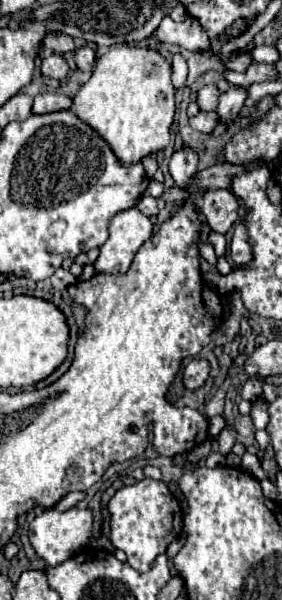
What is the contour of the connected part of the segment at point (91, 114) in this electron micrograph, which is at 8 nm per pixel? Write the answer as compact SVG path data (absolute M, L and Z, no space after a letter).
M118 46L110 48L104 56L96 60L94 72L86 84L74 96L70 110L90 124L114 150L122 164L136 164L152 152L160 152L170 142L170 124L174 118L174 88L170 82L172 66L156 48L140 46Z

